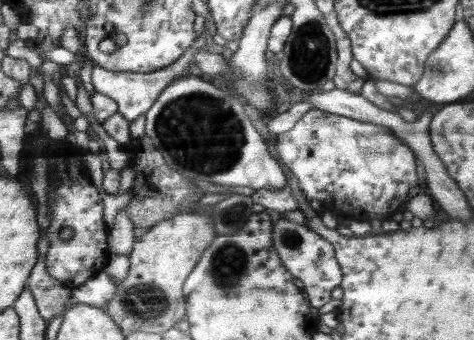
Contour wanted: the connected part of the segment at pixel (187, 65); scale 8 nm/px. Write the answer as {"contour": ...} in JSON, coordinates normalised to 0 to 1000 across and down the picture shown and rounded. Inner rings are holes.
{"contour":[[[430,100],[420,103],[420,112],[409,124],[409,135],[384,165],[384,176],[378,176],[376,185],[361,188],[352,200],[344,197],[335,209],[312,218],[238,212],[232,203],[198,191],[192,221],[196,259],[203,265],[203,276],[222,276],[222,282],[243,294],[249,306],[249,326],[259,338],[259,347],[276,359],[291,341],[297,341],[297,335],[314,326],[333,294],[335,279],[346,268],[346,259],[359,253],[371,229],[386,229],[390,221],[399,224],[399,212],[407,200],[407,165],[414,165],[414,153],[422,141],[432,141],[432,135],[437,135],[437,118],[430,112]]]}

